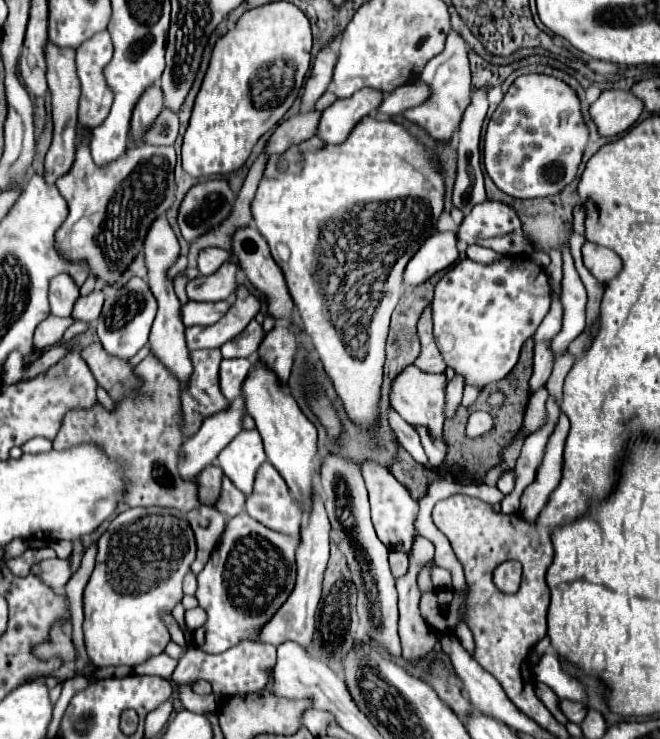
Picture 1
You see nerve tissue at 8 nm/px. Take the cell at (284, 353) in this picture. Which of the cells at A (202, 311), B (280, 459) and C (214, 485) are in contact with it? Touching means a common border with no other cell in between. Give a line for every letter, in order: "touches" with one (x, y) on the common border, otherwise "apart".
A: apart
B: touches (270, 371)
C: apart

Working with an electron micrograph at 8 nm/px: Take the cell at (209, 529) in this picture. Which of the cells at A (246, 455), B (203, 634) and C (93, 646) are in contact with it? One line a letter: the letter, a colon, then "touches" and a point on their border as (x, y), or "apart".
A: apart
B: touches (214, 549)
C: touches (195, 539)

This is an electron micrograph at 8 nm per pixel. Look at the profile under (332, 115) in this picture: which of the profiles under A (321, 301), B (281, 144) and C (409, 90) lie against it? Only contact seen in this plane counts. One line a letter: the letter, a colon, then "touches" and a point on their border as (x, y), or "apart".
A: touches (347, 136)
B: touches (318, 123)
C: touches (380, 103)

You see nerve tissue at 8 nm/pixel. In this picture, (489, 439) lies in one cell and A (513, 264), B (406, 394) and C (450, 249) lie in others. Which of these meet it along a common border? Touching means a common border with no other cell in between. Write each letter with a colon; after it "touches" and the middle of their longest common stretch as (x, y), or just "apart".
A: touches (514, 365)
B: touches (443, 435)
C: apart

